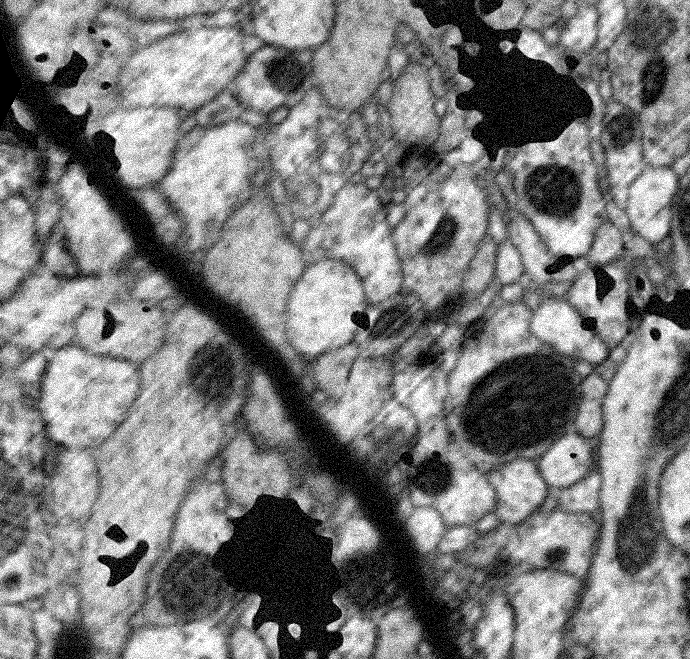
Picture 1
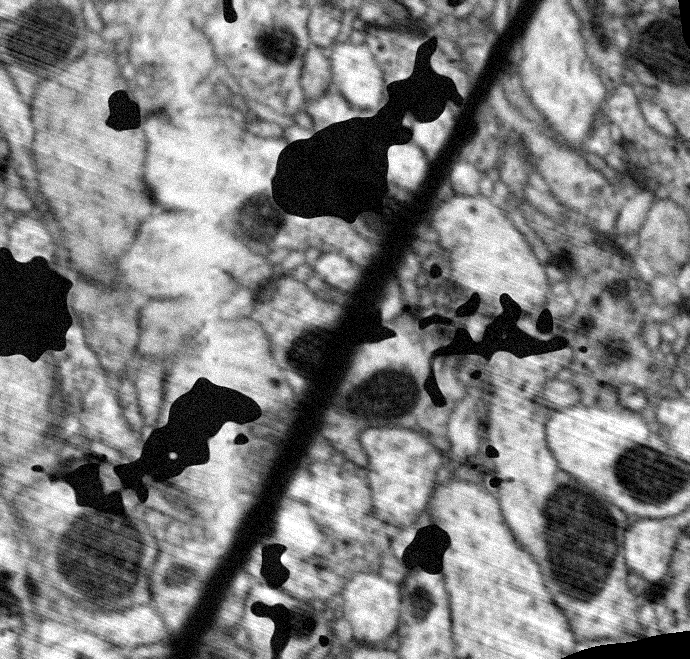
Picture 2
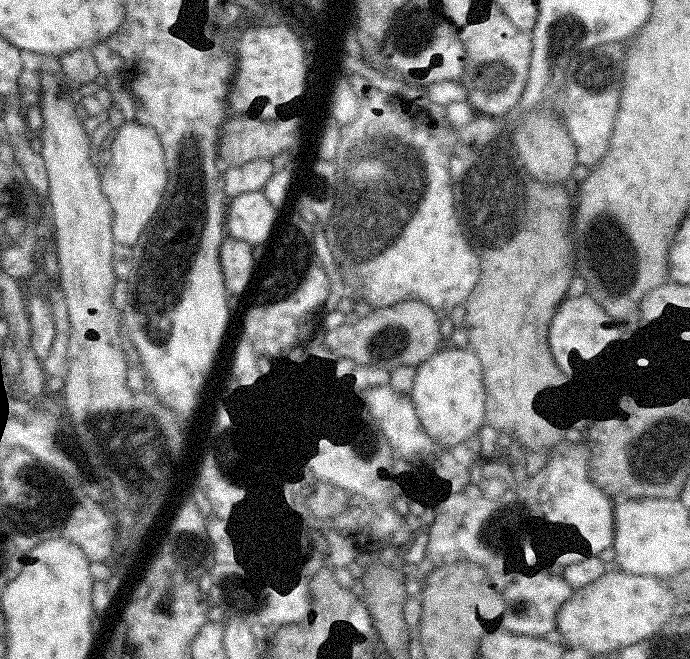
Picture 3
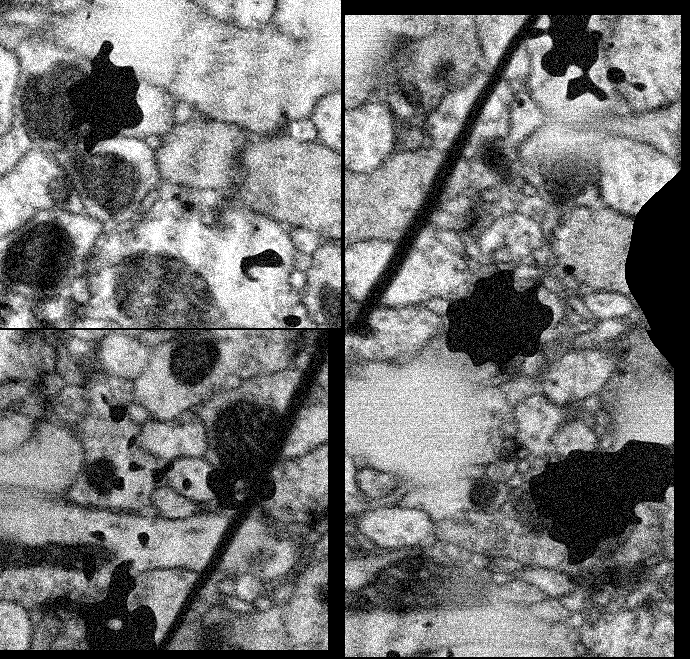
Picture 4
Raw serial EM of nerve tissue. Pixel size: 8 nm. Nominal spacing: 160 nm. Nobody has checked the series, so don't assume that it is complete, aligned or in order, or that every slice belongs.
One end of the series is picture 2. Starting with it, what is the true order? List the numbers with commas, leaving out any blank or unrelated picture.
2, 4, 1, 3

